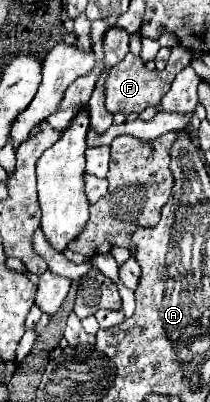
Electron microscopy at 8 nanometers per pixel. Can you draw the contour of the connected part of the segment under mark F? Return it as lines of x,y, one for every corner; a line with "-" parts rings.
175,44
171,48
171,58
167,62
167,68
163,72
159,70
147,70
145,64
141,62
139,56
133,56
131,52
111,70
107,82
105,82
105,96
107,96
107,110
109,112
121,112
121,114
131,114
131,112
143,112
147,106
157,106
159,100
163,98
163,94
171,88
173,78
191,62
191,52
187,52
187,48
183,48
181,44

